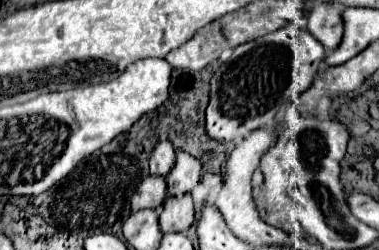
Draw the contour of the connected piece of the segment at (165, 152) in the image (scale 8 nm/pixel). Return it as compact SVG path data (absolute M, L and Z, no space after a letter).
M160 141L150 155L150 173L166 177L170 173L170 167L174 167L174 153L176 149L170 141Z

